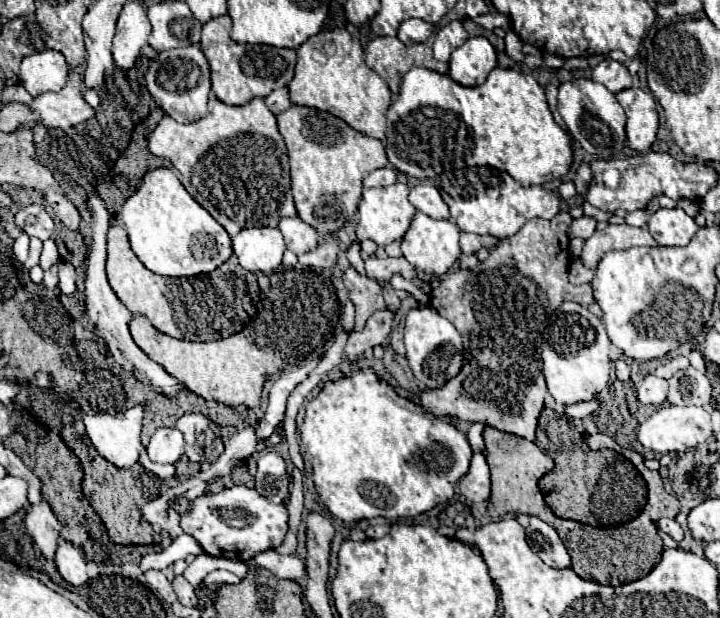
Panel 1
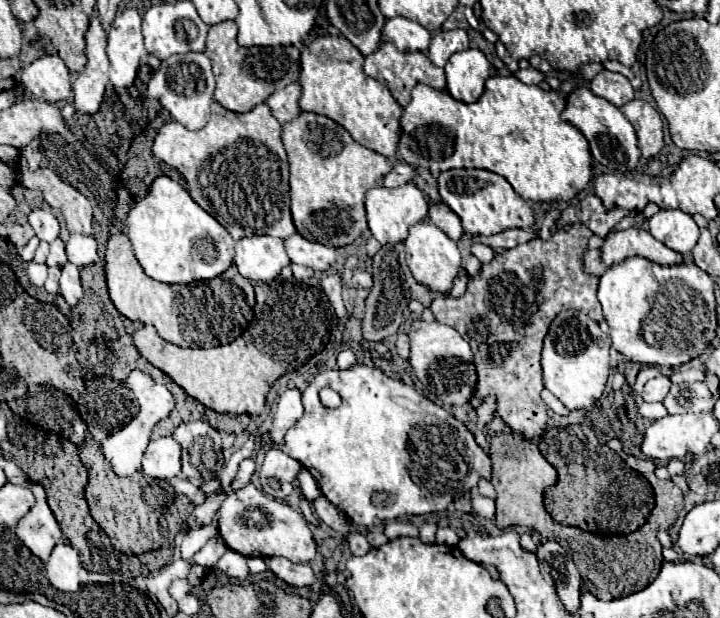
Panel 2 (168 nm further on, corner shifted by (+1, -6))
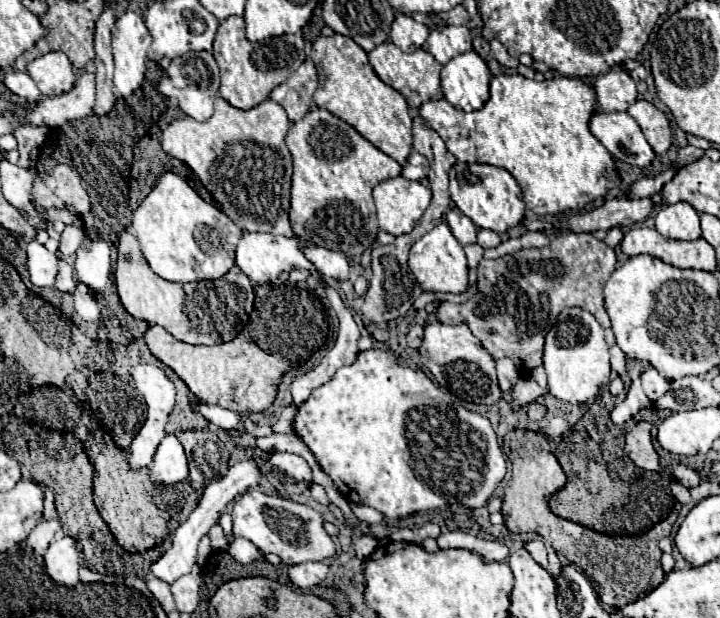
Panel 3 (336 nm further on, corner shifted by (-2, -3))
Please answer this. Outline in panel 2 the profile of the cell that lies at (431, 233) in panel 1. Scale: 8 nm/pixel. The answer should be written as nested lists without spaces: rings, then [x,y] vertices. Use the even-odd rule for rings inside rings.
[[[419,222],[419,224],[411,226],[409,236],[405,240],[405,248],[407,248],[407,266],[417,282],[421,282],[427,288],[437,290],[437,292],[451,290],[453,280],[457,278],[459,268],[461,268],[461,254],[459,254],[457,244],[451,238],[447,238],[447,234],[443,230],[439,230],[431,222]]]

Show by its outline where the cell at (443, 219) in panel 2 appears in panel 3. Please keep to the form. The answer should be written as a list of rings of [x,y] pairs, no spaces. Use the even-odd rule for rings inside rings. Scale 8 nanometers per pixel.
[[[450,207],[446,213],[446,223],[452,231],[452,235],[462,243],[462,245],[470,245],[476,243],[476,225],[458,209],[458,207]]]

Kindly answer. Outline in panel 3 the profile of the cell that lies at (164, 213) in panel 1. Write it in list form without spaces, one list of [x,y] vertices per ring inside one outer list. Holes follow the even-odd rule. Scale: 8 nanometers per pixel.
[[[164,173],[132,215],[132,233],[140,241],[150,269],[174,283],[218,279],[234,267],[234,251],[242,231],[214,205],[206,203],[182,177]]]

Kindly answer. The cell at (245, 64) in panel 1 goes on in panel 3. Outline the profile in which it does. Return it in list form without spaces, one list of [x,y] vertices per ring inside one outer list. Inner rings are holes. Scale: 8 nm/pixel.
[[[228,17],[220,21],[220,27],[214,37],[214,59],[222,73],[220,95],[238,109],[252,109],[268,99],[270,91],[284,83],[306,59],[304,39],[300,33],[272,37],[262,43],[252,43],[244,37],[242,17]]]

